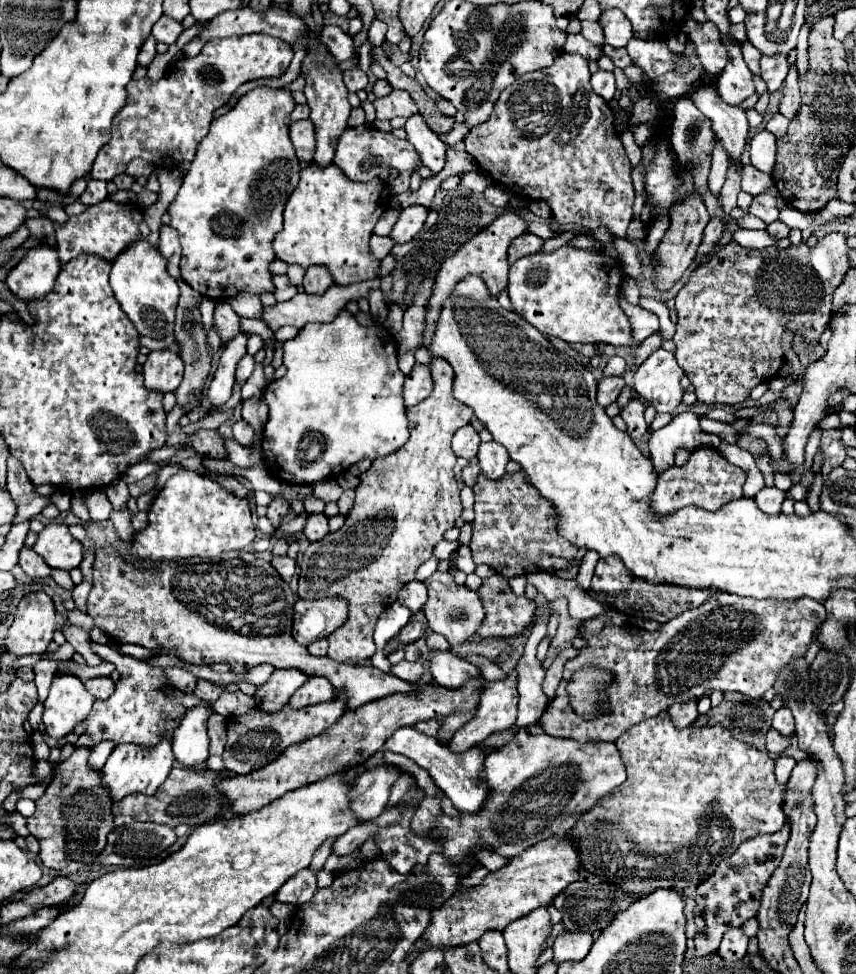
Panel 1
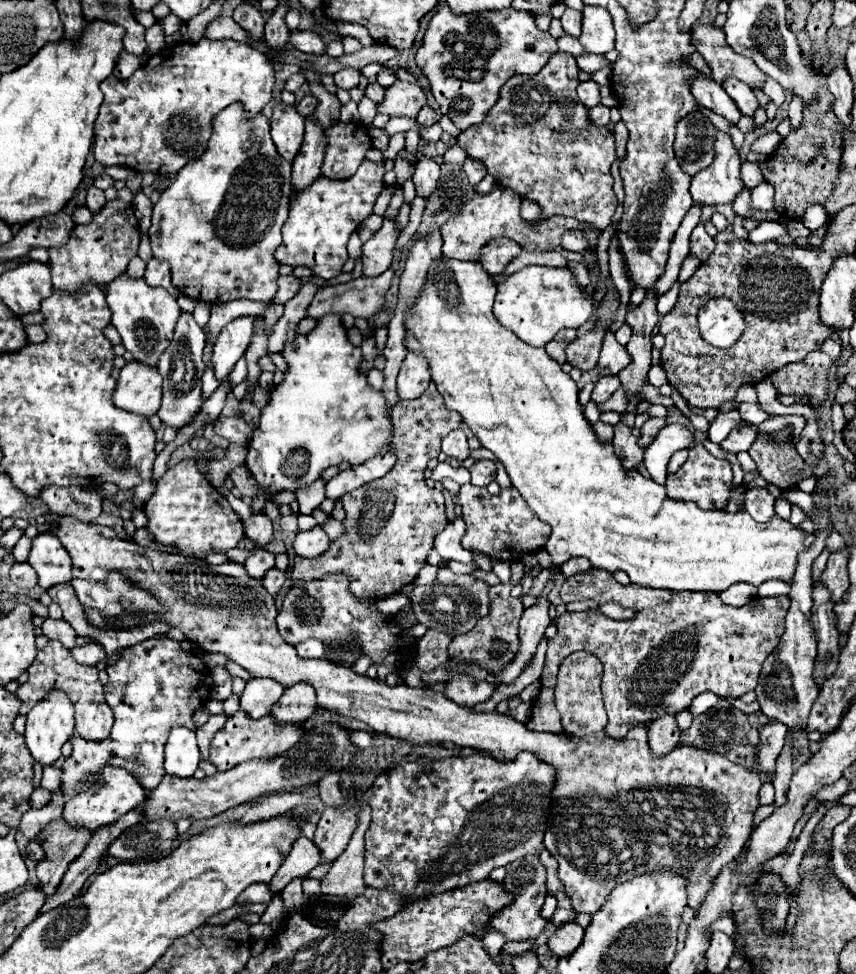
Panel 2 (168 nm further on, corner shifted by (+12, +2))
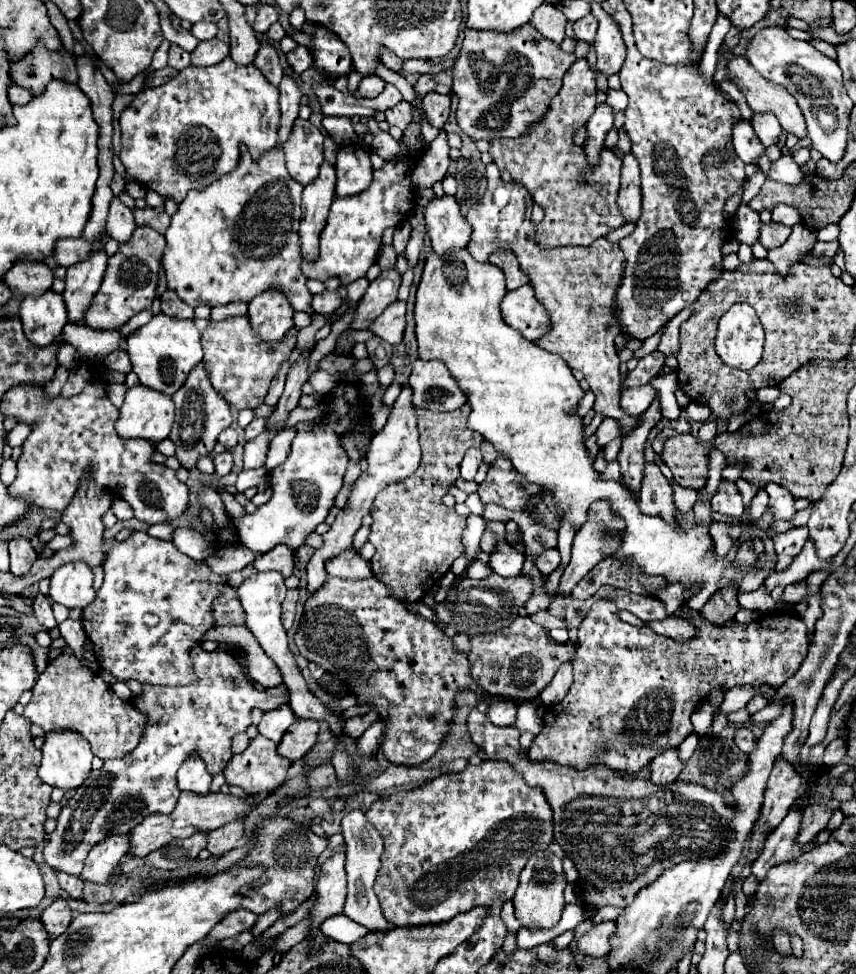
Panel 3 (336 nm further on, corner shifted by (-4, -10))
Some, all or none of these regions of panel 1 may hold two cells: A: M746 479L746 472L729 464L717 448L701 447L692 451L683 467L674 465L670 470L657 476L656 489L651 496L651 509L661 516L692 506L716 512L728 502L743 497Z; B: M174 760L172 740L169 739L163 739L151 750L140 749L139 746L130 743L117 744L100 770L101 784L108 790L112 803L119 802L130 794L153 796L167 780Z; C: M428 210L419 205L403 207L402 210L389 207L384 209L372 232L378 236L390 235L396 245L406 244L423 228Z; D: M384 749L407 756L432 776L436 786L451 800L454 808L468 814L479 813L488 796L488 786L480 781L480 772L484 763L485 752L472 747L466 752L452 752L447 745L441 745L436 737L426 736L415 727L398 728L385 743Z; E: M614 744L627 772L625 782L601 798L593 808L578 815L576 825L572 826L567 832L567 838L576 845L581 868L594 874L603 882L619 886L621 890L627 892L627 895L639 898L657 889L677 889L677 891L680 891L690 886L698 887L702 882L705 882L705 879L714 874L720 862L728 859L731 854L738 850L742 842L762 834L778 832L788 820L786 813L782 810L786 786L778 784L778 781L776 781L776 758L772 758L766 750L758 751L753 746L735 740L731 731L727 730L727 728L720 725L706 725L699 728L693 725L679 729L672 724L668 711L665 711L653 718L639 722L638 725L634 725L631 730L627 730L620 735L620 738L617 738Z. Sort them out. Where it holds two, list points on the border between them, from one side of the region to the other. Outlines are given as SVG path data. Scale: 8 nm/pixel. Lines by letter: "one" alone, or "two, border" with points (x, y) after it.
A: one
B: one
C: two, border (401, 210), (395, 222), (389, 234)
D: one
E: one

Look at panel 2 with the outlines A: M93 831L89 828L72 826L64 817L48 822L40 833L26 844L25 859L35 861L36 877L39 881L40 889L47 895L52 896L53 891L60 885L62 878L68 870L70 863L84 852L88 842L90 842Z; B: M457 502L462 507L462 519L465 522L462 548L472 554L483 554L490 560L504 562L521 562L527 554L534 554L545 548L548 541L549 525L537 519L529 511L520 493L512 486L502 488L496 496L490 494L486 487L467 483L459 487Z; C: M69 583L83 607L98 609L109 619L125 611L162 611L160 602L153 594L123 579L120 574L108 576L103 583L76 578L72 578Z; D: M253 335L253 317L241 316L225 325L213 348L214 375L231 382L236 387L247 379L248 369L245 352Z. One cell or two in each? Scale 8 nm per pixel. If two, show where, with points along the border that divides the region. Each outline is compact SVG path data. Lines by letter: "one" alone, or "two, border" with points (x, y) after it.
A: two, border (35, 839), (43, 851), (42, 858), (35, 863)
B: one
C: one
D: two, border (244, 355), (235, 362), (227, 379)

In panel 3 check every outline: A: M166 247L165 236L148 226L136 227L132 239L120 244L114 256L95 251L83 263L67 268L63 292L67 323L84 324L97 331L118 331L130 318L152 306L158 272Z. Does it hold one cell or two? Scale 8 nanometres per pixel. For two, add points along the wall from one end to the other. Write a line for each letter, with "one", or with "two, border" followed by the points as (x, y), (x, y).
A: two, border (108, 258), (103, 278), (92, 296), (90, 307), (84, 314), (83, 323)

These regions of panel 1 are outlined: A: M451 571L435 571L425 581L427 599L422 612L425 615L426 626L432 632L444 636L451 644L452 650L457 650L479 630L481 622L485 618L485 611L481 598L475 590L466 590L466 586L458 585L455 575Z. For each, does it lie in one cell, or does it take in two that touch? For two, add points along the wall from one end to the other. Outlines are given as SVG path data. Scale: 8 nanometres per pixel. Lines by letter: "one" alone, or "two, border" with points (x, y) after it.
A: one

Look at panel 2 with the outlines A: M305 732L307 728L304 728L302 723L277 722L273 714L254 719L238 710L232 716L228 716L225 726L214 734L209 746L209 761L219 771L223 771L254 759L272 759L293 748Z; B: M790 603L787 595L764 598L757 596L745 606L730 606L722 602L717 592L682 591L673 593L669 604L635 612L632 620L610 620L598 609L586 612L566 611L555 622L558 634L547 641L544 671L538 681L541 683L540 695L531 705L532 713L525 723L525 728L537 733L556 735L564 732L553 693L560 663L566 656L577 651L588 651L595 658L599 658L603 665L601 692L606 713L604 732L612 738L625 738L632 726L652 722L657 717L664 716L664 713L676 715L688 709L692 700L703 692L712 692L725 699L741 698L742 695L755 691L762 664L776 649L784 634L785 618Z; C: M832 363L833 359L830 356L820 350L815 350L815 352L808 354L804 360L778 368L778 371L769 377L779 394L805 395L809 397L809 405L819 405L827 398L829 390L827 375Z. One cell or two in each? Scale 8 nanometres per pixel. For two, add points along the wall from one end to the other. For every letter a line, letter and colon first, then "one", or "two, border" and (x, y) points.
A: one
B: one
C: one

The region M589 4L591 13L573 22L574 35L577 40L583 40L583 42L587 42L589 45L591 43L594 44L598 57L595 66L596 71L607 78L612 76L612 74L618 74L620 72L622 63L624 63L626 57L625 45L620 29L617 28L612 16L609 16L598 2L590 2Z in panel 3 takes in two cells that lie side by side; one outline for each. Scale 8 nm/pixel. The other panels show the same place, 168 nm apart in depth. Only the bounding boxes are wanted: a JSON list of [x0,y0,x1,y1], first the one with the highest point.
[[589,2,626,78],[573,13,598,45]]

